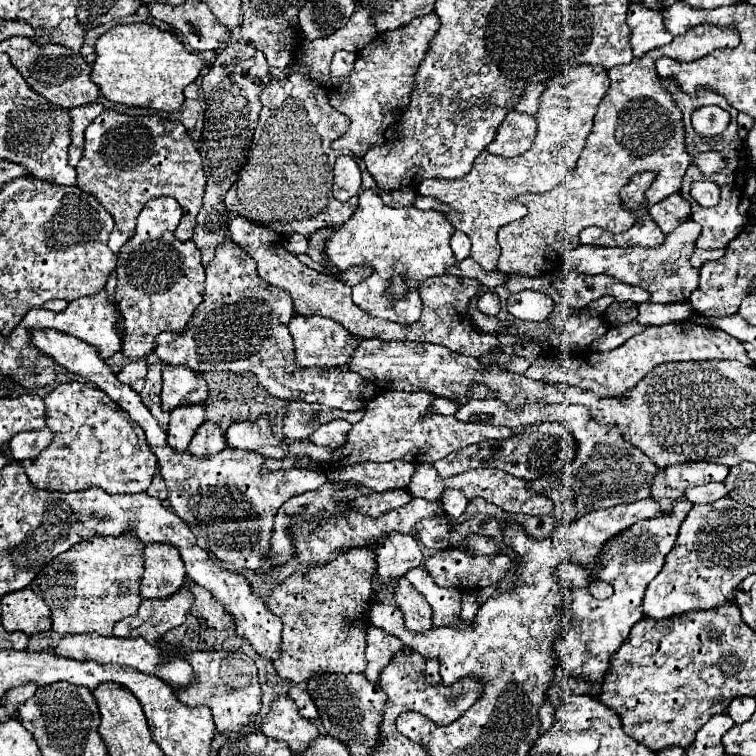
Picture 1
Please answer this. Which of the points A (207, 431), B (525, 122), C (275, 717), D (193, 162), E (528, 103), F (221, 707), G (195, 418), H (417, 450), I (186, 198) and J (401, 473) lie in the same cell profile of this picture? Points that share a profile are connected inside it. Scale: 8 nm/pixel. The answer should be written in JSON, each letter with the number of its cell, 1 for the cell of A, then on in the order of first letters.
{"A":1,"B":2,"C":3,"D":4,"E":5,"F":6,"G":7,"H":8,"I":4,"J":9}

